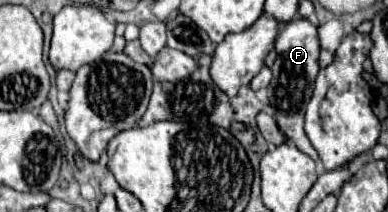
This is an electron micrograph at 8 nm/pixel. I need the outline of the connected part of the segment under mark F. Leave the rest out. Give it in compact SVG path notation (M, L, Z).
M295 17L289 23L285 23L277 35L275 41L275 51L277 51L277 61L271 67L273 71L273 79L267 87L267 95L269 95L269 105L277 111L277 123L281 133L293 143L297 145L299 151L303 151L305 155L309 155L315 163L319 163L317 151L313 149L313 145L309 143L305 131L303 131L303 115L305 115L305 107L313 95L313 83L315 77L319 73L319 35L317 35L317 27L303 17Z

